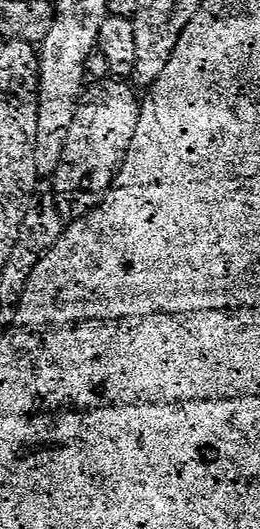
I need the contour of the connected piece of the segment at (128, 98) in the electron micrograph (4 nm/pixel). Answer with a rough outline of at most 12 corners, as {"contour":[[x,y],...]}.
{"contour":[[119,78],[76,105],[54,176],[57,208],[91,208],[138,129]]}

